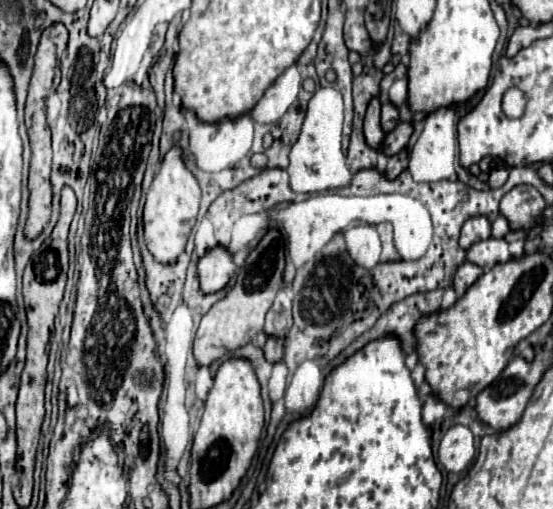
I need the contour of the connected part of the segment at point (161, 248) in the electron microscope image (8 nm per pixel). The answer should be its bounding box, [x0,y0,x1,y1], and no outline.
[143,148,201,264]

